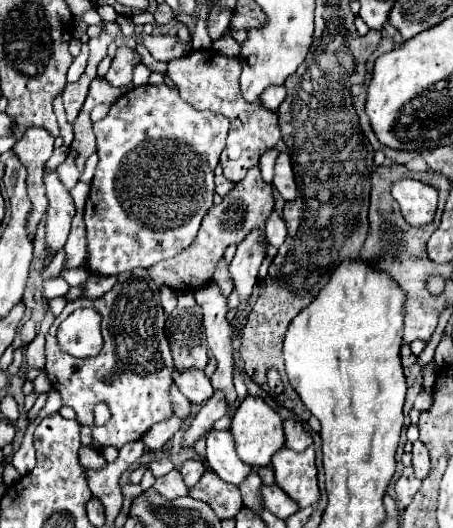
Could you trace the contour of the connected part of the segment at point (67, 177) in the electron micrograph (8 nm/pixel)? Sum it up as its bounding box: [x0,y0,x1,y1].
[57,157,79,189]

